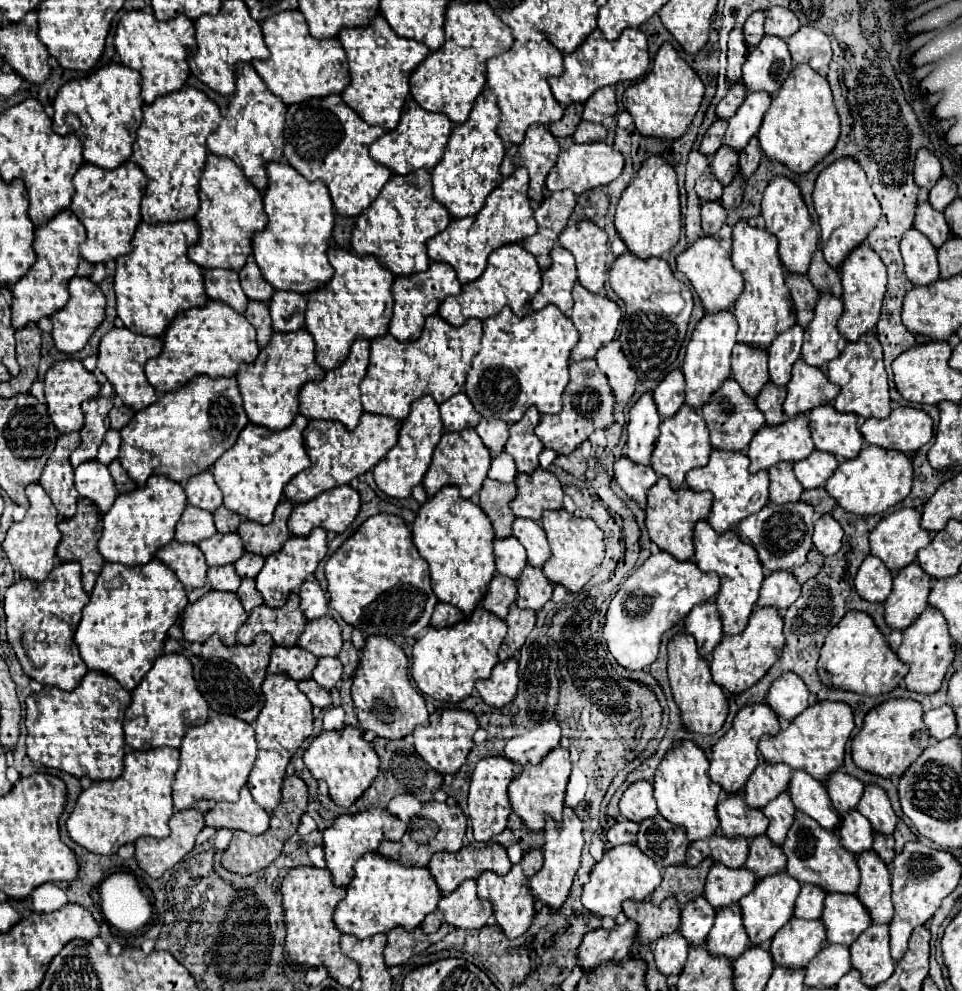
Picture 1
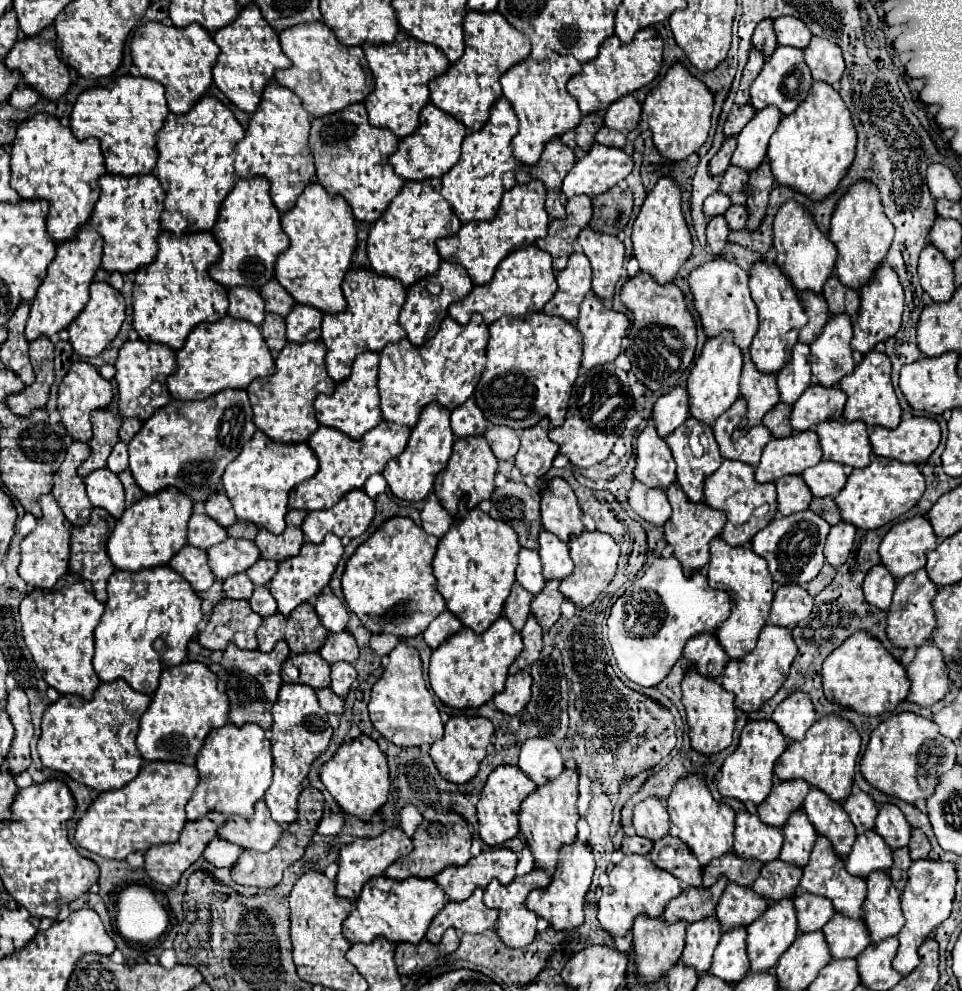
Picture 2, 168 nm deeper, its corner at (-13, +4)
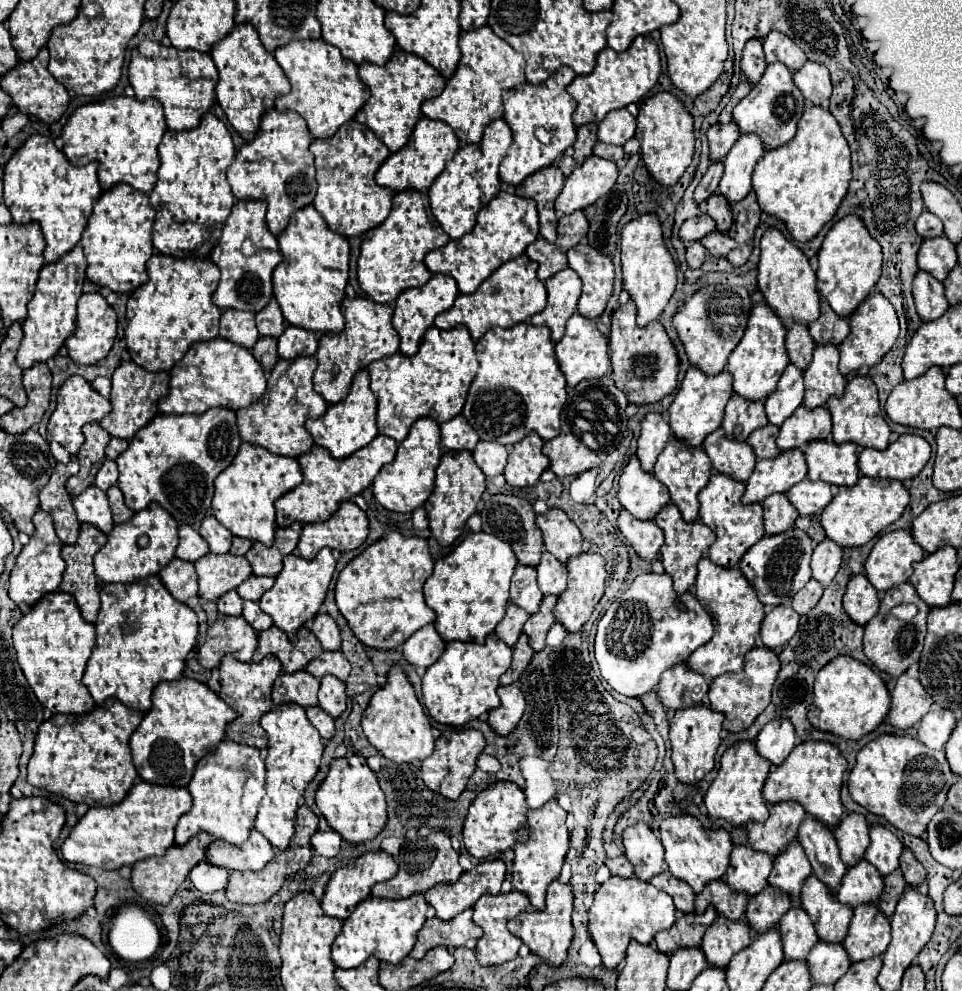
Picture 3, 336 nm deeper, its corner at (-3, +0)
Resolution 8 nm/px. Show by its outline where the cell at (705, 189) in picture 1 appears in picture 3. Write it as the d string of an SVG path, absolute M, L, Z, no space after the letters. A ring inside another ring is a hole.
M700 214L700 216L696 216L696 218L686 220L686 222L682 224L678 236L680 236L682 242L690 244L690 242L702 240L706 234L710 234L710 232L714 232L714 230L716 230L716 222L714 222L708 214Z

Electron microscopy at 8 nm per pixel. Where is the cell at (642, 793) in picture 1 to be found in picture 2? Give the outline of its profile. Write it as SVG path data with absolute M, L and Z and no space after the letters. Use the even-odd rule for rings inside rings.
M648 796L640 804L636 804L634 828L636 828L636 834L646 836L650 840L658 840L660 836L668 834L670 820L668 820L668 812L664 808L662 798Z

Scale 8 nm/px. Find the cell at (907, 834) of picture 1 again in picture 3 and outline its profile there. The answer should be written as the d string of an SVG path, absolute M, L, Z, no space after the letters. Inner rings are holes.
M904 848L902 856L900 856L900 870L904 874L904 880L908 886L912 888L920 888L922 884L926 884L926 870L924 866L914 858L914 854Z

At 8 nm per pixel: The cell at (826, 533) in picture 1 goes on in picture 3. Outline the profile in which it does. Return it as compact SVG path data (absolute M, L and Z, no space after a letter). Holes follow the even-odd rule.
M830 540L820 542L814 548L812 562L810 562L812 578L818 580L826 588L832 582L832 578L836 576L836 572L840 568L840 562L842 562L842 548L832 544Z

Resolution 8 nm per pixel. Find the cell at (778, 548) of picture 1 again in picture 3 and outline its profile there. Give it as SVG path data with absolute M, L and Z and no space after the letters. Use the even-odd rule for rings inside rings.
M790 528L778 536L764 536L758 540L740 560L740 570L750 584L754 584L758 600L764 606L788 606L790 600L802 590L810 576L810 556L812 556L812 540L806 532L798 528Z

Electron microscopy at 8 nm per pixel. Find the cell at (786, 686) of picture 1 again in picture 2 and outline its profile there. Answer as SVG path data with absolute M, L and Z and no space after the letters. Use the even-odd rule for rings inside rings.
M802 690L792 692L786 700L782 700L774 714L772 720L780 726L782 734L790 740L802 740L806 730L816 722L816 710L810 700L810 696Z

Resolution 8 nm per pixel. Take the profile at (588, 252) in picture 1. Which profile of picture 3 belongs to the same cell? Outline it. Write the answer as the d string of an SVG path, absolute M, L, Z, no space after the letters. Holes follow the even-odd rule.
M578 244L568 252L568 266L584 282L578 314L590 320L602 316L614 290L614 264L610 256L600 254L588 244Z

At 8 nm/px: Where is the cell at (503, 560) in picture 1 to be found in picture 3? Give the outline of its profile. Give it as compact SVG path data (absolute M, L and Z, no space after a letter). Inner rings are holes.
M516 566L516 572L512 576L512 586L510 586L510 602L526 610L528 614L538 612L542 600L542 592L536 584L536 568L530 566Z

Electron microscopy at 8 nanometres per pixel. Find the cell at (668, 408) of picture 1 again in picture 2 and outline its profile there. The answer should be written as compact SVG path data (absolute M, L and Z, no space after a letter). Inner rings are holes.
M676 386L658 398L658 402L654 404L652 418L656 420L656 428L660 430L662 436L668 436L668 432L684 424L684 420L690 416L688 406L690 400L688 390L684 386Z

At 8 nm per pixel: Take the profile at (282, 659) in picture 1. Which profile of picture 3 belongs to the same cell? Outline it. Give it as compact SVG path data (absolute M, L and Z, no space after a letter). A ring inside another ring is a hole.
M296 672L296 674L280 674L272 688L272 700L276 706L280 704L300 704L302 708L310 708L318 704L318 688L320 680L314 680L308 672Z

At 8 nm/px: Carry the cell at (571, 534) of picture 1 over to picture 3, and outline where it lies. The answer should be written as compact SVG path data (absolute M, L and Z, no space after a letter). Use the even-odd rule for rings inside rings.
M584 552L580 556L574 556L574 560L568 562L568 588L566 592L558 598L558 604L554 608L554 618L560 622L568 632L580 632L582 626L588 622L592 616L596 604L600 602L604 588L606 588L606 562L602 556L594 552Z

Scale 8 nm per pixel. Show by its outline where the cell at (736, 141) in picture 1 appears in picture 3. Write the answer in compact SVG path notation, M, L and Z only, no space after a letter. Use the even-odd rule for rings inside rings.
M740 136L734 148L724 158L724 176L718 186L718 194L736 204L748 196L752 190L752 170L762 158L764 148L758 136Z

